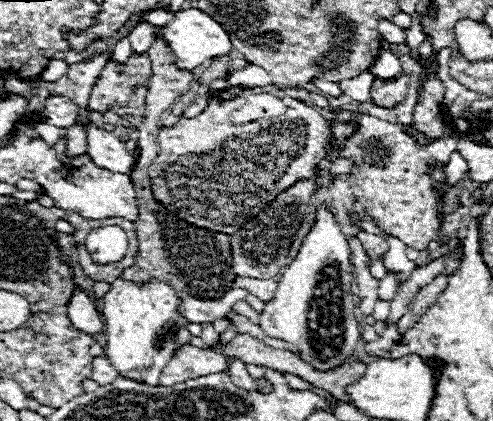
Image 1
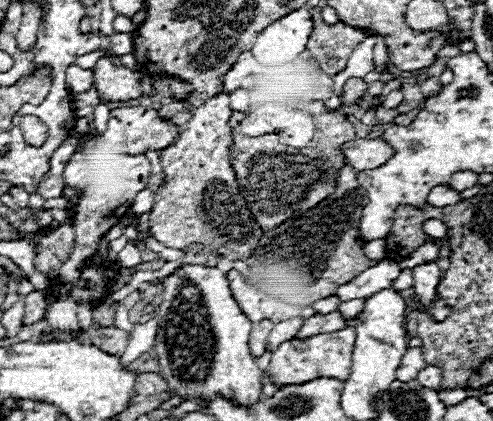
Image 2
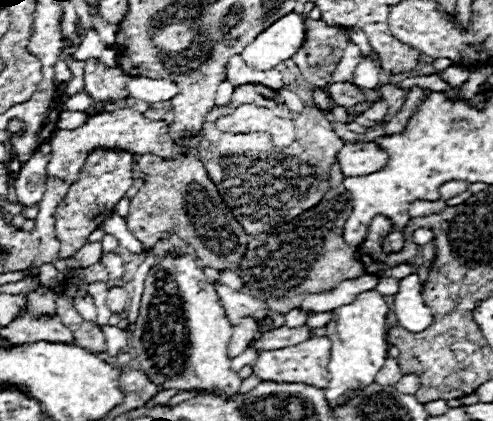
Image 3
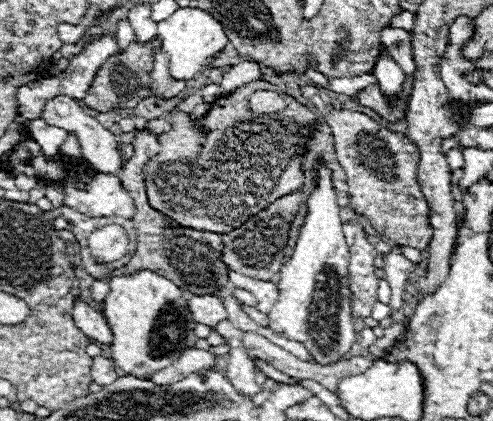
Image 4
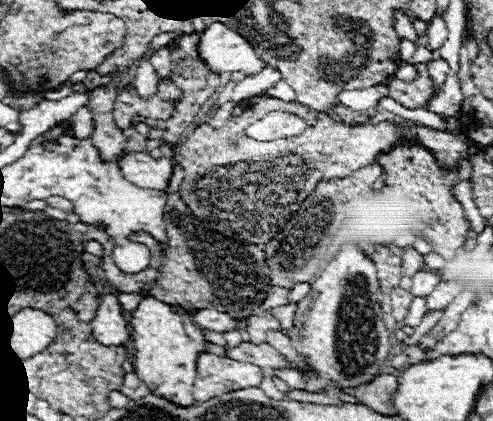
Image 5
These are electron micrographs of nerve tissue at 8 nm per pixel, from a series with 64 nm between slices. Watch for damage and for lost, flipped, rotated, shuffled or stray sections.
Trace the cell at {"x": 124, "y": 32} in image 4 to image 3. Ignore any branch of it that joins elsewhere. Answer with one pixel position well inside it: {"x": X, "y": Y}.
{"x": 366, "y": 75}

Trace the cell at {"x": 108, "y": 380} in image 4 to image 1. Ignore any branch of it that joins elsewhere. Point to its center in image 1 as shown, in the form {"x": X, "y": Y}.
{"x": 103, "y": 372}

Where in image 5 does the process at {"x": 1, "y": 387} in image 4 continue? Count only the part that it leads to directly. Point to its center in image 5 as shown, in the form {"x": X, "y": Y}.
{"x": 44, "y": 413}

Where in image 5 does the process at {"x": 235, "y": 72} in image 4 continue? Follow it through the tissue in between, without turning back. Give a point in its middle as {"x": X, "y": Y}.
{"x": 282, "y": 90}

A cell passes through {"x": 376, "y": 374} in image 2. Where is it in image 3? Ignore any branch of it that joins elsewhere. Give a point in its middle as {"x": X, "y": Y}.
{"x": 357, "y": 334}

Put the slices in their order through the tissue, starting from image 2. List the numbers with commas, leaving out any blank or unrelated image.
2, 3, 5, 1, 4

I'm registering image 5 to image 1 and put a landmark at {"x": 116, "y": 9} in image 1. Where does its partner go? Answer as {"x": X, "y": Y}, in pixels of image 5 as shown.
{"x": 137, "y": 23}

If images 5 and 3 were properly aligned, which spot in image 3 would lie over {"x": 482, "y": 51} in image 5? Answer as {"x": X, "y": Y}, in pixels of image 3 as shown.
{"x": 32, "y": 46}

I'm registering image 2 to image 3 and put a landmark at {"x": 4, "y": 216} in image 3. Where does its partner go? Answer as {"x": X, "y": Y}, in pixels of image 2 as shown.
{"x": 23, "y": 217}

